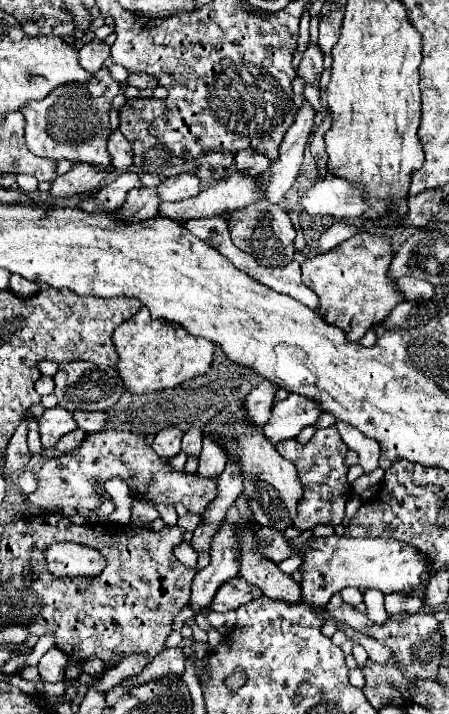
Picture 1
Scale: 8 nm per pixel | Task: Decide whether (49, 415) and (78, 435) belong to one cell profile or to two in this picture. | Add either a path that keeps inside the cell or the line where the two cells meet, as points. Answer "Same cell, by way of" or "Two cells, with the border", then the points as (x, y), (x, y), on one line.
Two cells, with the border (55, 447), (55, 445), (58, 443), (58, 440), (62, 439), (62, 436), (65, 436), (66, 434), (73, 432), (76, 428), (79, 427)

